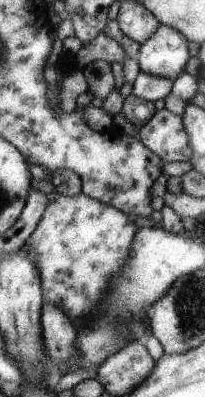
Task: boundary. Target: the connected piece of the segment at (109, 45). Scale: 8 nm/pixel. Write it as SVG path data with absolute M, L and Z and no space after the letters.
M101 32L94 41L85 44L83 49L76 53L76 63L80 69L95 60L105 60L110 64L123 63L128 57L125 49L115 39L107 37L104 32Z

